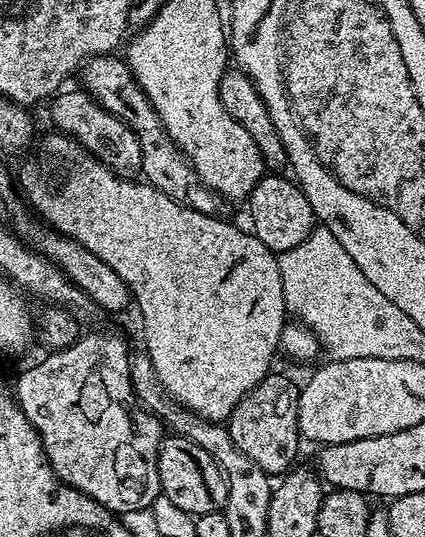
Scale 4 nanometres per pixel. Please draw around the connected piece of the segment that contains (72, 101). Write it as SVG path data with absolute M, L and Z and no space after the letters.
M62 90L48 101L49 116L53 119L52 127L70 136L72 140L79 141L96 160L107 165L115 175L125 180L138 179L141 176L141 151L139 138L135 138L131 126L115 118L115 114L103 110L101 103L88 92L76 91Z

